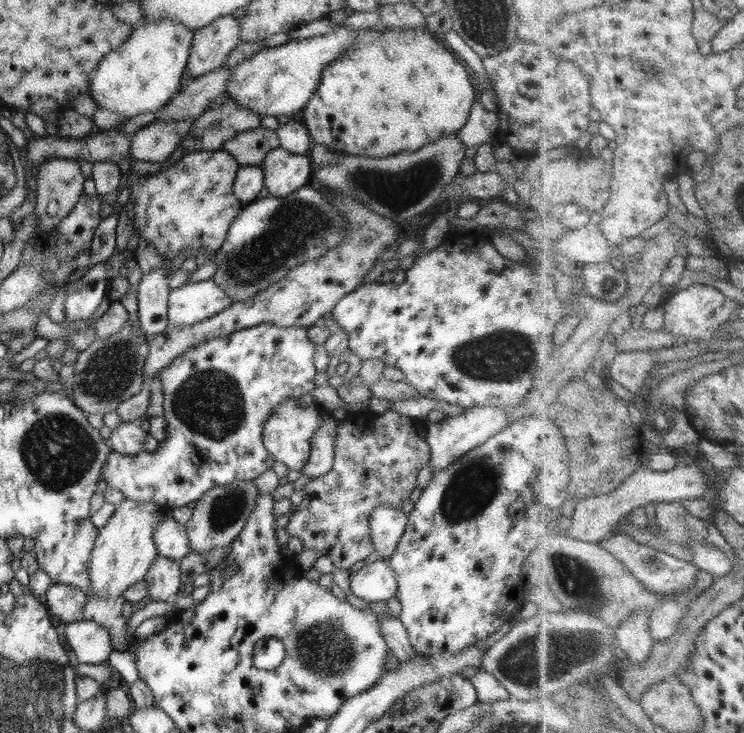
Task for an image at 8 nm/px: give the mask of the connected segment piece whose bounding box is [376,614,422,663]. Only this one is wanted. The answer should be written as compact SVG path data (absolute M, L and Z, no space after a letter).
M376 615L379 620L381 633L384 635L384 641L386 641L390 652L400 663L405 663L411 658L422 656L422 654L417 654L413 649L414 647L412 647L408 637L408 631L400 619Z

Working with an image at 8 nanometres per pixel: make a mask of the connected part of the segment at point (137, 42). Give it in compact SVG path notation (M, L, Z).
M172 19L146 21L134 28L128 40L104 55L96 70L91 72L89 96L96 102L97 108L116 112L128 119L145 112L160 111L181 88L182 72L187 70L193 32L194 30Z

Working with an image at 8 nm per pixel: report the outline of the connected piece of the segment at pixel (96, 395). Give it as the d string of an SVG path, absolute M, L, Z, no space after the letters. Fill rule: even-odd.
M128 319L117 333L103 339L95 339L91 345L80 352L74 364L72 376L72 401L87 415L105 415L116 411L118 405L138 395L145 387L142 369L148 357L148 341L135 329L135 322Z

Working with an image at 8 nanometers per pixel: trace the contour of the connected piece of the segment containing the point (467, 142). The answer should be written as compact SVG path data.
M480 97L475 98L467 123L457 131L457 139L464 146L478 146L482 143L494 144L498 141L499 118L482 106Z

